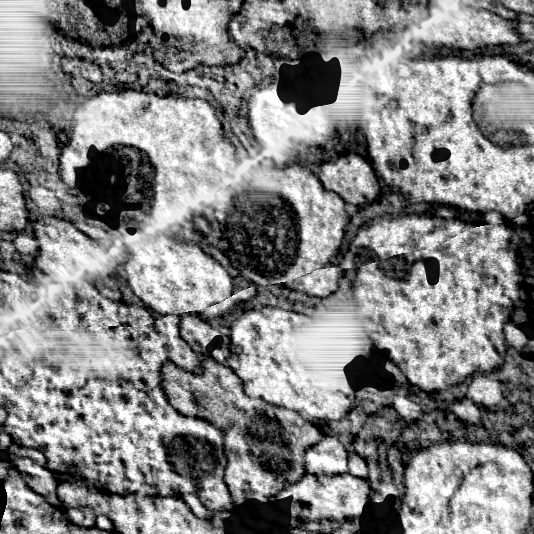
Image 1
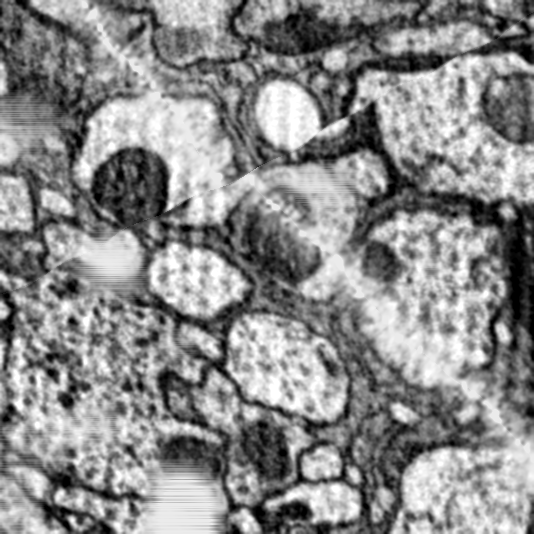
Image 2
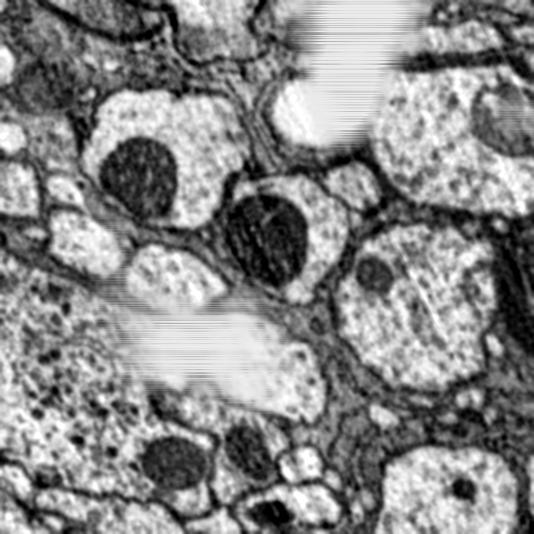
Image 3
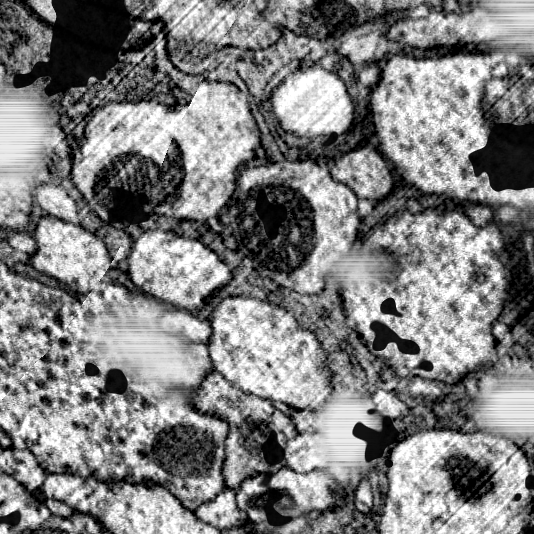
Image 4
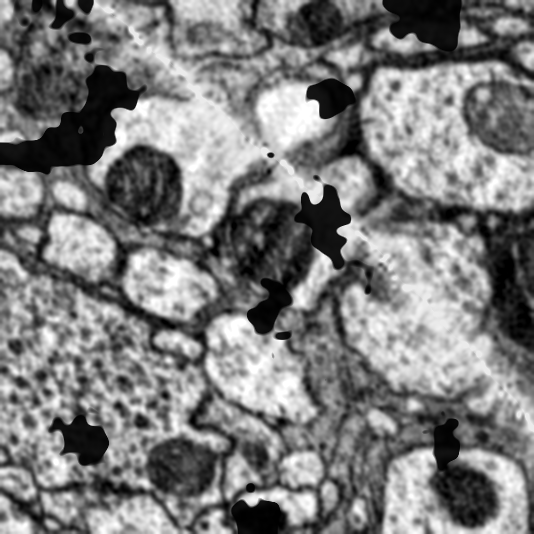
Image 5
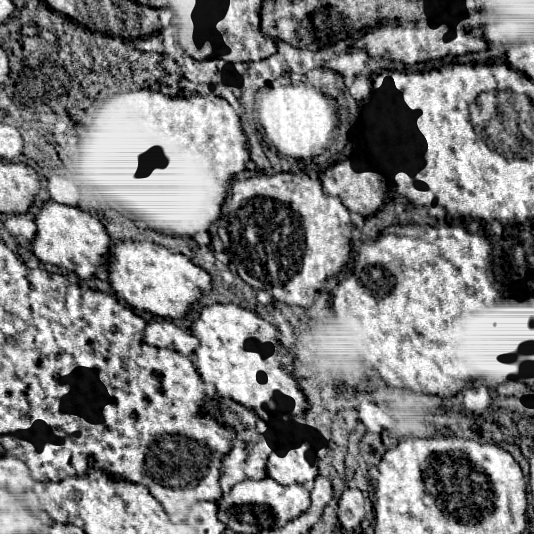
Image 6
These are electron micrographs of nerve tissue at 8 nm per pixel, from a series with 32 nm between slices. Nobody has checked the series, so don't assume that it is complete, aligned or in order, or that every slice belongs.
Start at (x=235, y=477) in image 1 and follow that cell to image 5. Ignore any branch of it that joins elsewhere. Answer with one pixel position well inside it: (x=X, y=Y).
(x=258, y=447)

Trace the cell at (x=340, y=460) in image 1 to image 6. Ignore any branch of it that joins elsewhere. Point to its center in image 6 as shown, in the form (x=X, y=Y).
(x=293, y=464)

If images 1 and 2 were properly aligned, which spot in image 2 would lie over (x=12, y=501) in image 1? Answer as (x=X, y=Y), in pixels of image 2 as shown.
(x=10, y=507)

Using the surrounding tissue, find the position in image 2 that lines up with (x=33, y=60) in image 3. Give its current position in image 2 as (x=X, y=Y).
(x=24, y=72)

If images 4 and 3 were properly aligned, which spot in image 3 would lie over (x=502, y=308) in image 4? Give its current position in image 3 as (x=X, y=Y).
(x=493, y=320)

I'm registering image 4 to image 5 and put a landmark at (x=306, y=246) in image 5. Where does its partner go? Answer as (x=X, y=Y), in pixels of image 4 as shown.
(x=310, y=229)

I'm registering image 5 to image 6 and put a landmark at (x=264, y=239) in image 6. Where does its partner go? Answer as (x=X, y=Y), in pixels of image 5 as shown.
(x=269, y=244)

